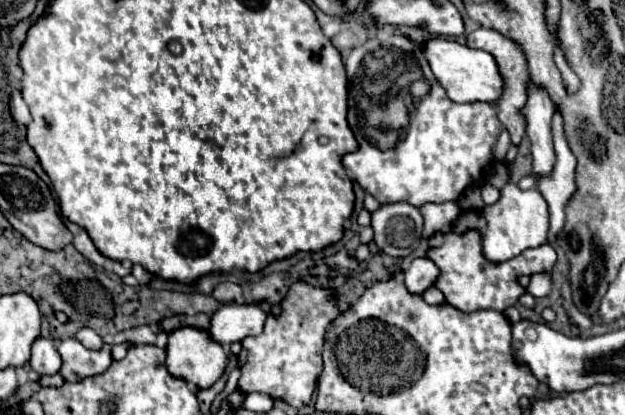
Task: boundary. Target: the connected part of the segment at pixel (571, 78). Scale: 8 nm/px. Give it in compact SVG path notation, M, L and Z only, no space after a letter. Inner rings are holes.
M556 48L556 66L560 68L560 72L562 72L562 78L564 78L564 84L566 84L566 90L572 94L572 92L576 92L578 90L578 86L580 86L580 80L578 80L578 76L570 70L570 66L566 64L566 60L564 60L564 56L562 56L562 50L560 48Z

